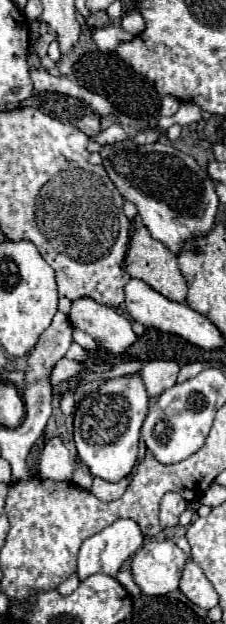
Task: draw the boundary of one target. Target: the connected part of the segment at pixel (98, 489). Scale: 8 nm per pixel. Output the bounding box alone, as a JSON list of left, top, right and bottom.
[91,477,129,501]

